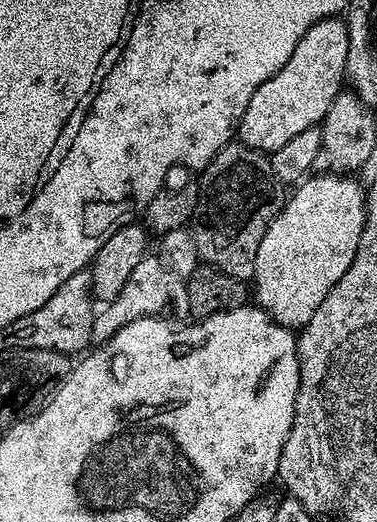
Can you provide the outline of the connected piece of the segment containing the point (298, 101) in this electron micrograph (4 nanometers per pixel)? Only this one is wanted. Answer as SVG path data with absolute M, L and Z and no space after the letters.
M339 17L323 18L302 40L298 40L298 48L290 52L290 60L266 80L250 96L250 104L246 104L246 112L242 116L238 127L238 138L243 145L251 150L271 152L282 148L282 144L288 143L292 137L298 136L298 132L306 132L311 126L319 127L323 122L330 104L341 93L342 83L345 81L344 65L346 64L346 52L348 51L348 27Z

